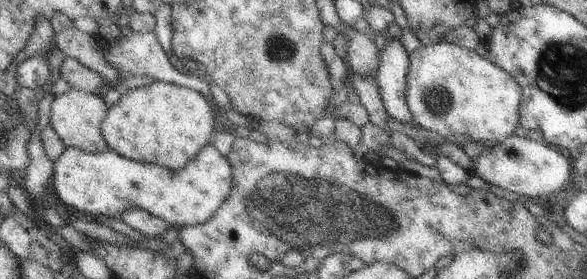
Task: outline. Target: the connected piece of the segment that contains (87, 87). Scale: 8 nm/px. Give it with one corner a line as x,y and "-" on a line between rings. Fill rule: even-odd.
66,57
61,65
60,73
73,90
101,94
106,90
104,76
83,66
77,59

